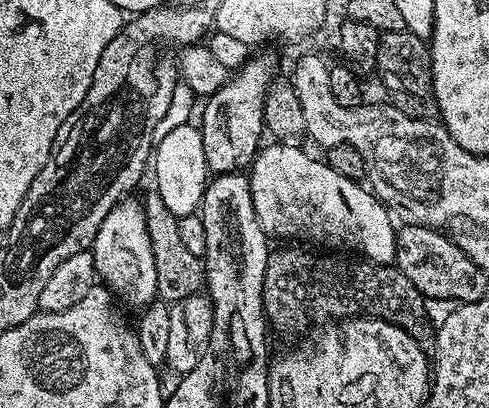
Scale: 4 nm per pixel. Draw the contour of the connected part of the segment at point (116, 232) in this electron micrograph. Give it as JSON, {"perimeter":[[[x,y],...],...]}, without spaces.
{"perimeter":[[[128,196],[111,209],[109,216],[101,220],[95,243],[90,248],[95,261],[98,281],[111,291],[120,303],[146,308],[157,298],[157,268],[153,264],[153,244],[149,240],[149,228],[145,224],[142,201]]]}

